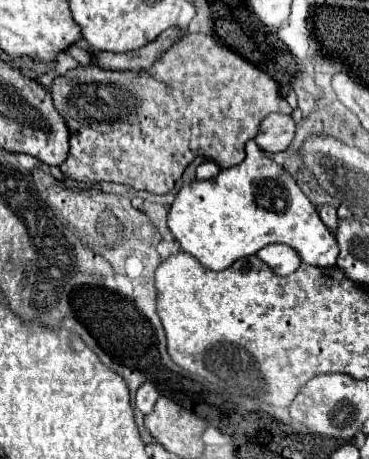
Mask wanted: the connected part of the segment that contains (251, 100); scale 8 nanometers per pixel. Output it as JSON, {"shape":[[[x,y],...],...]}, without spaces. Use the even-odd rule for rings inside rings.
{"shape":[[[188,34],[184,40],[178,40],[170,50],[166,50],[160,60],[156,64],[152,64],[150,68],[146,70],[124,70],[124,72],[116,72],[116,70],[102,70],[100,66],[96,64],[90,64],[90,66],[78,66],[78,68],[72,68],[68,70],[64,76],[56,76],[54,82],[52,82],[52,100],[54,100],[54,108],[64,116],[68,128],[70,128],[70,152],[68,152],[68,158],[66,162],[62,162],[58,168],[62,170],[62,174],[66,178],[72,178],[72,180],[78,180],[78,182],[116,182],[116,184],[126,184],[130,188],[136,188],[136,190],[148,190],[148,192],[154,192],[154,194],[168,194],[176,180],[182,176],[184,168],[198,156],[206,156],[214,162],[218,162],[220,168],[230,168],[230,166],[236,166],[238,162],[244,160],[244,144],[246,140],[254,138],[258,134],[258,126],[262,122],[262,118],[270,112],[282,112],[282,114],[290,114],[292,108],[290,104],[278,94],[278,86],[276,82],[266,74],[262,72],[260,68],[248,64],[246,60],[242,60],[236,52],[228,50],[226,46],[220,46],[214,42],[212,36],[204,36],[204,34]]]}

